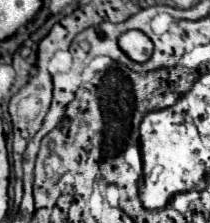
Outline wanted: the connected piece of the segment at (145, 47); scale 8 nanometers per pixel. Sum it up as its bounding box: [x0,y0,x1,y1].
[119,31,153,61]

